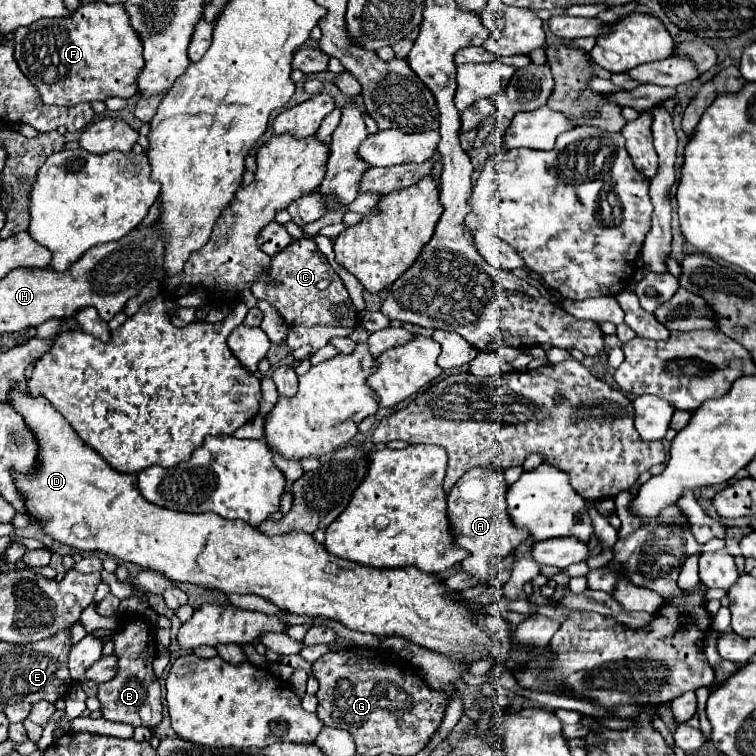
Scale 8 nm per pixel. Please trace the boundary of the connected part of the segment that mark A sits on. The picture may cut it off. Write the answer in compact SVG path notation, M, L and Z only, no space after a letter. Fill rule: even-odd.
M475 467L455 483L455 487L449 491L449 497L447 497L455 543L459 547L465 547L471 553L465 561L461 561L461 569L477 577L477 581L485 585L489 585L491 579L497 575L501 567L499 563L509 553L513 553L515 547L519 547L529 535L527 529L519 529L511 523L511 517L507 513L505 493L507 493L507 483L505 483L503 469ZM467 485L469 489L477 489L477 491L469 491Z

